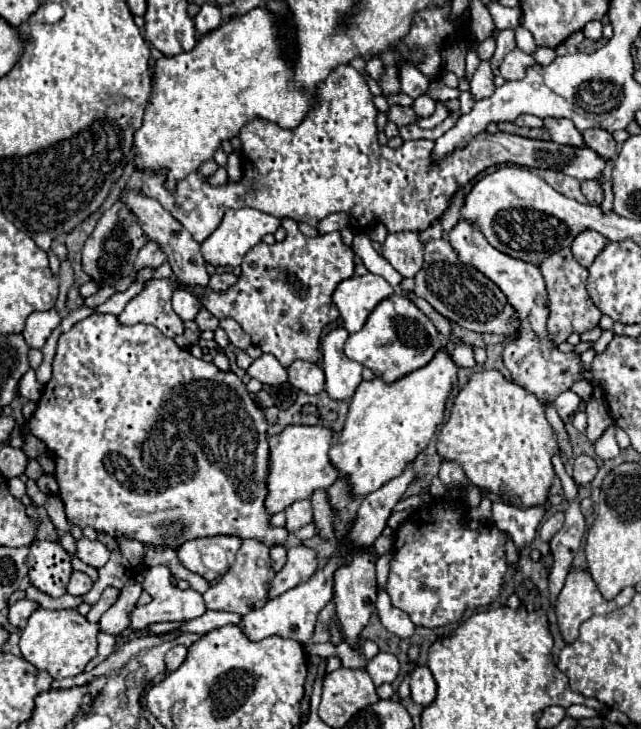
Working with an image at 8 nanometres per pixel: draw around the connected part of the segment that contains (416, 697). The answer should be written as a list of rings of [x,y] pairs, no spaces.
[[[417,667],[411,675],[411,699],[421,705],[429,707],[437,697],[437,683],[427,667]]]

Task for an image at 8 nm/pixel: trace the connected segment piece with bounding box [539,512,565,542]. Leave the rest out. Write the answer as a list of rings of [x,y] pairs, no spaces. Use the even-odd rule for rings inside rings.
[[[556,512],[550,516],[544,523],[541,525],[541,530],[539,532],[540,537],[545,542],[550,542],[553,536],[561,529],[565,519],[564,512]]]

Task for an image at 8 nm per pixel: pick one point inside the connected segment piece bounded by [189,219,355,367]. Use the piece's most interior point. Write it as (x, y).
(283, 299)

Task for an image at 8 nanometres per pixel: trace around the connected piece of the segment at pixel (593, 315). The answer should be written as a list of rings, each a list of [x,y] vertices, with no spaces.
[[[561,249],[557,253],[553,253],[551,257],[547,257],[541,263],[541,273],[545,277],[547,283],[547,291],[549,291],[549,321],[547,321],[547,329],[549,329],[549,337],[553,343],[563,343],[571,333],[583,333],[593,329],[599,319],[601,319],[601,311],[593,305],[589,293],[587,293],[587,277],[589,271],[585,267],[581,267],[571,249]]]

